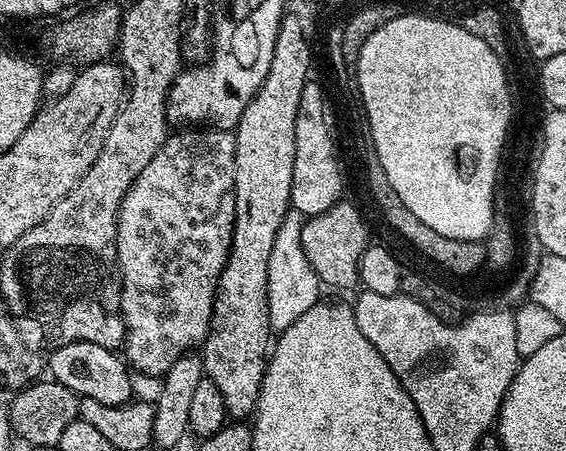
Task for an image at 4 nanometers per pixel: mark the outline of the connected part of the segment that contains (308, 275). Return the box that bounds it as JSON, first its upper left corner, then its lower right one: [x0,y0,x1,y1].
[267,211,321,333]

